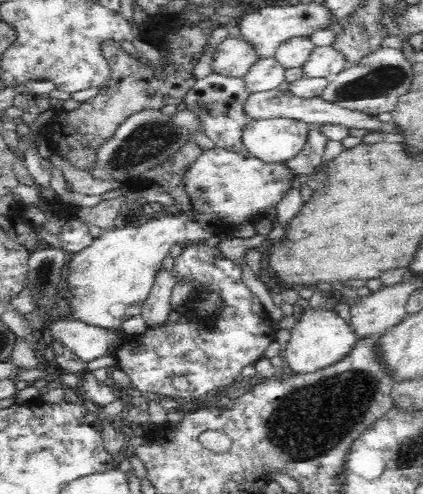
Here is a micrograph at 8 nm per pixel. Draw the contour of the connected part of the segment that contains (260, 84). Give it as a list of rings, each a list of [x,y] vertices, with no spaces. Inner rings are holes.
[[[275,57],[262,58],[249,74],[244,76],[244,80],[254,93],[274,90],[284,82],[286,70]]]

